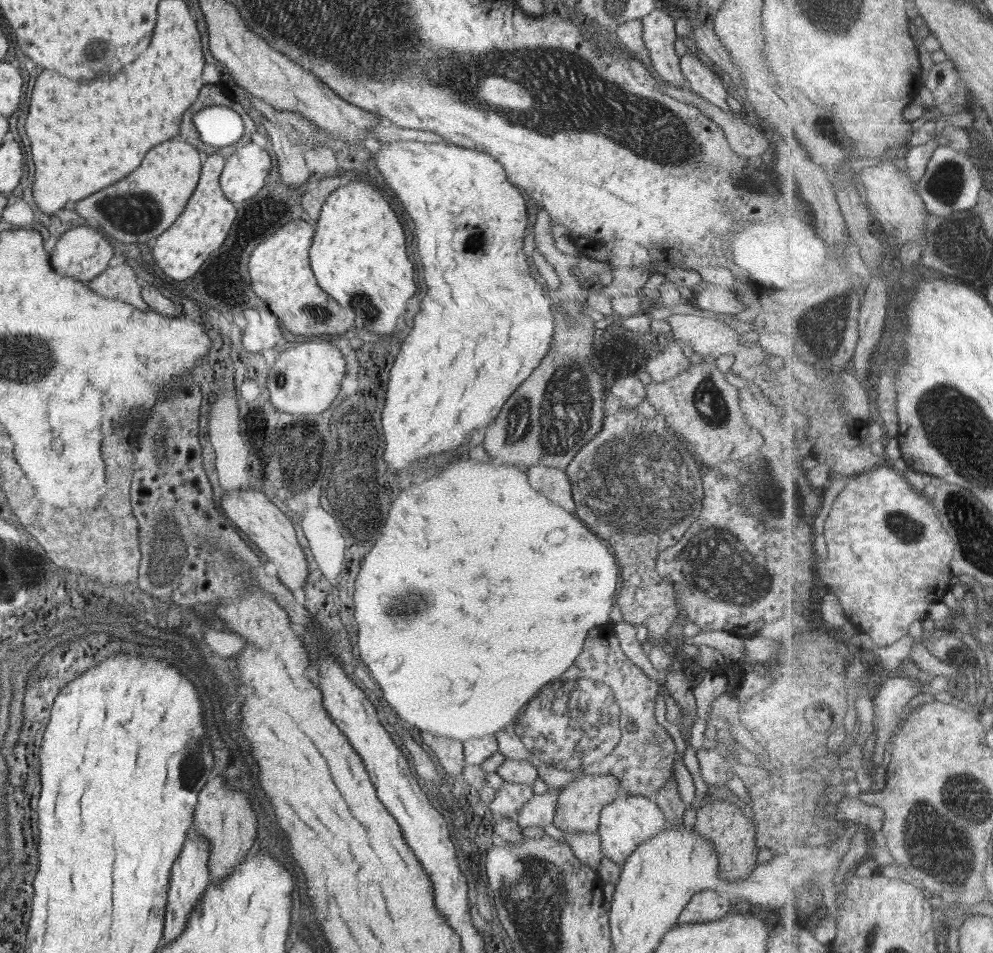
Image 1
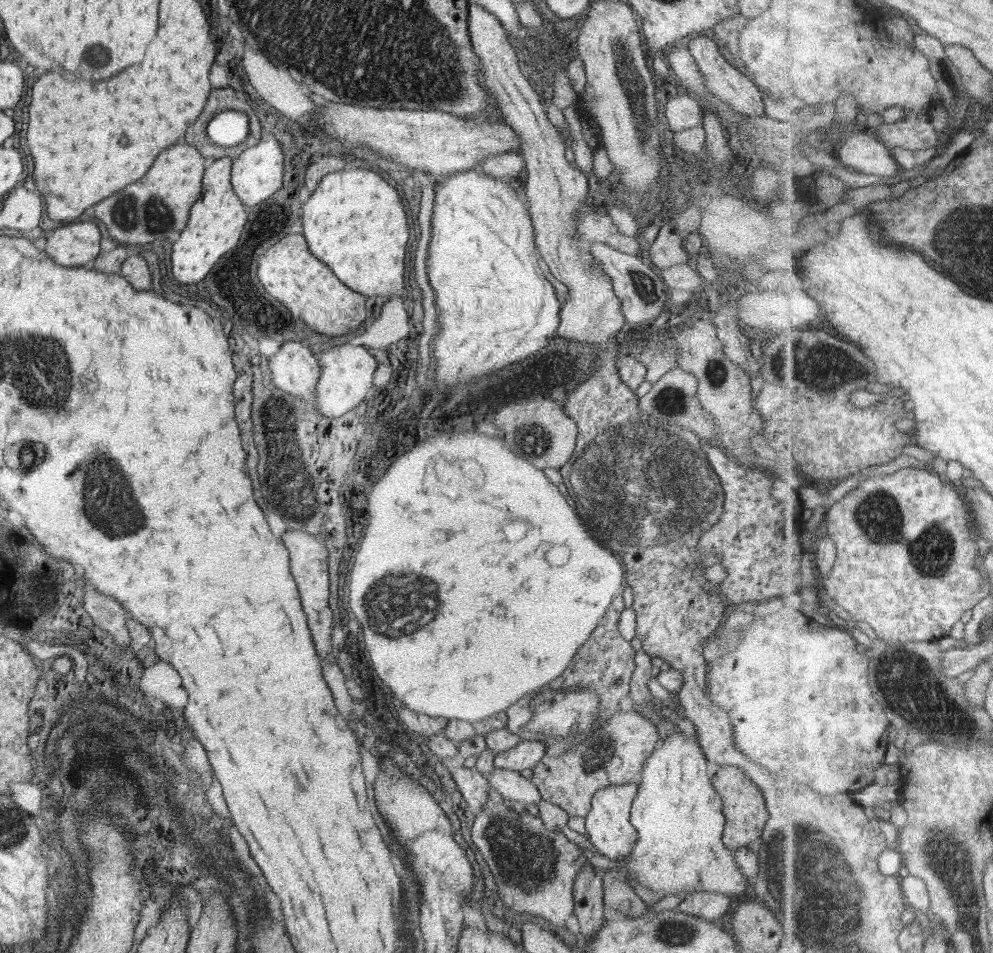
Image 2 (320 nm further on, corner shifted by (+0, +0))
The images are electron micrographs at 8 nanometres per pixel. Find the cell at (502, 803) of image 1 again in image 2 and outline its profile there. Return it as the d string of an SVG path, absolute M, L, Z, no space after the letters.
M520 740L515 746L494 754L493 767L519 772L532 769L544 756L545 745L541 741Z

